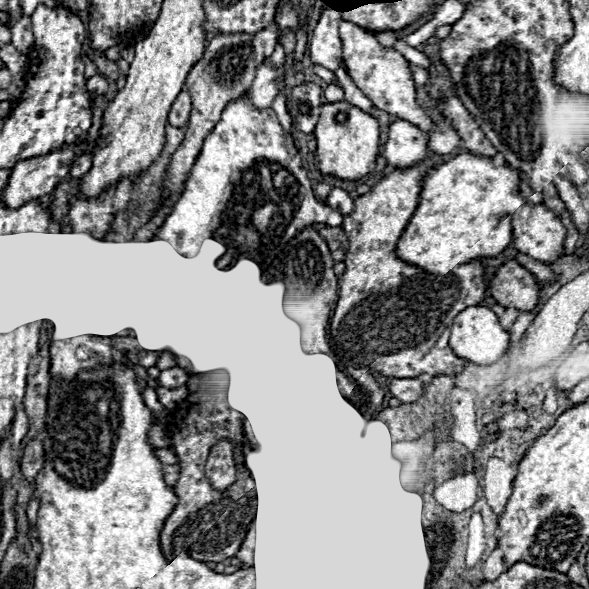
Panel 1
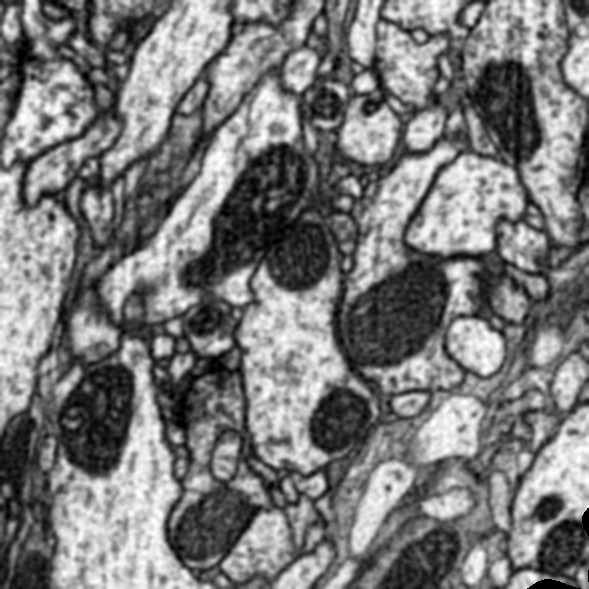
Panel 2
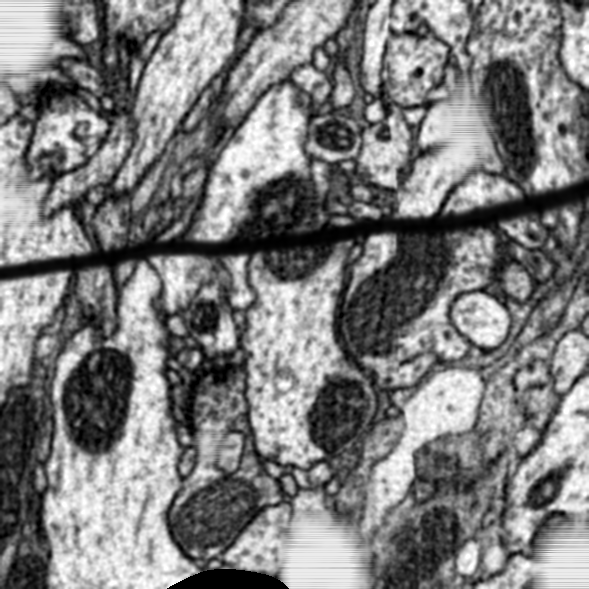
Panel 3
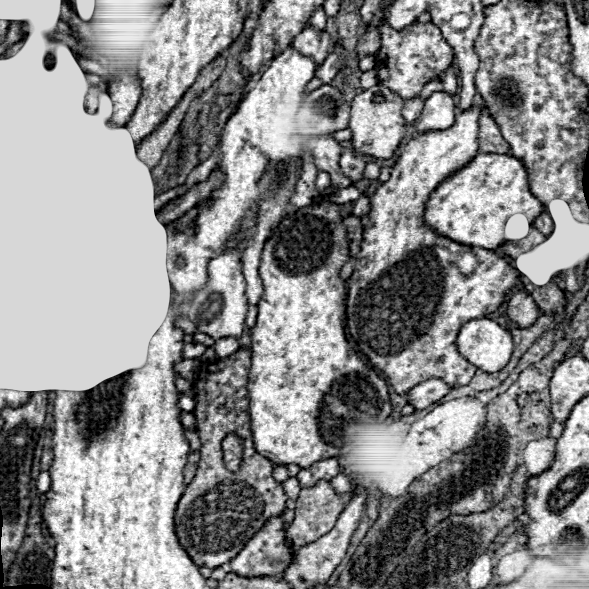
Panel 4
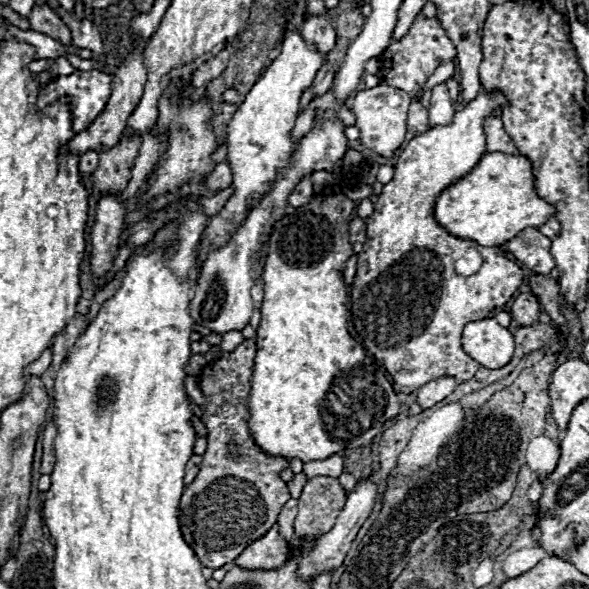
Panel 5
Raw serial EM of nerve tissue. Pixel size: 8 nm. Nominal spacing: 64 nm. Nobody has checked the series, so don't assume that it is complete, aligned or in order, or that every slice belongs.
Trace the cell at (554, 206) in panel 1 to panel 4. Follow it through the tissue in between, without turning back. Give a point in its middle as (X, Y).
(544, 223)

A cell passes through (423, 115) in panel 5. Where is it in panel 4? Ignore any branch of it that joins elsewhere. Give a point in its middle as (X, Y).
(413, 108)

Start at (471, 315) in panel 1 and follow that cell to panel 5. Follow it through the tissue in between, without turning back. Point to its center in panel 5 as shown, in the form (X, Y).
(487, 341)

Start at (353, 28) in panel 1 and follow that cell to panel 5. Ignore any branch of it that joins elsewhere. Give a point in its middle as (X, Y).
(406, 64)

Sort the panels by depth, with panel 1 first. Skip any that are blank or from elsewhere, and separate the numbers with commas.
1, 2, 3, 4, 5

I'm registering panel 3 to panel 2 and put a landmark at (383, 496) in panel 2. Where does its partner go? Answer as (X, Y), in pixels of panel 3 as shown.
(381, 497)

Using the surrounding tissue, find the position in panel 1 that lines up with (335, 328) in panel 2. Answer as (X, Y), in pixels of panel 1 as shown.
(331, 331)

